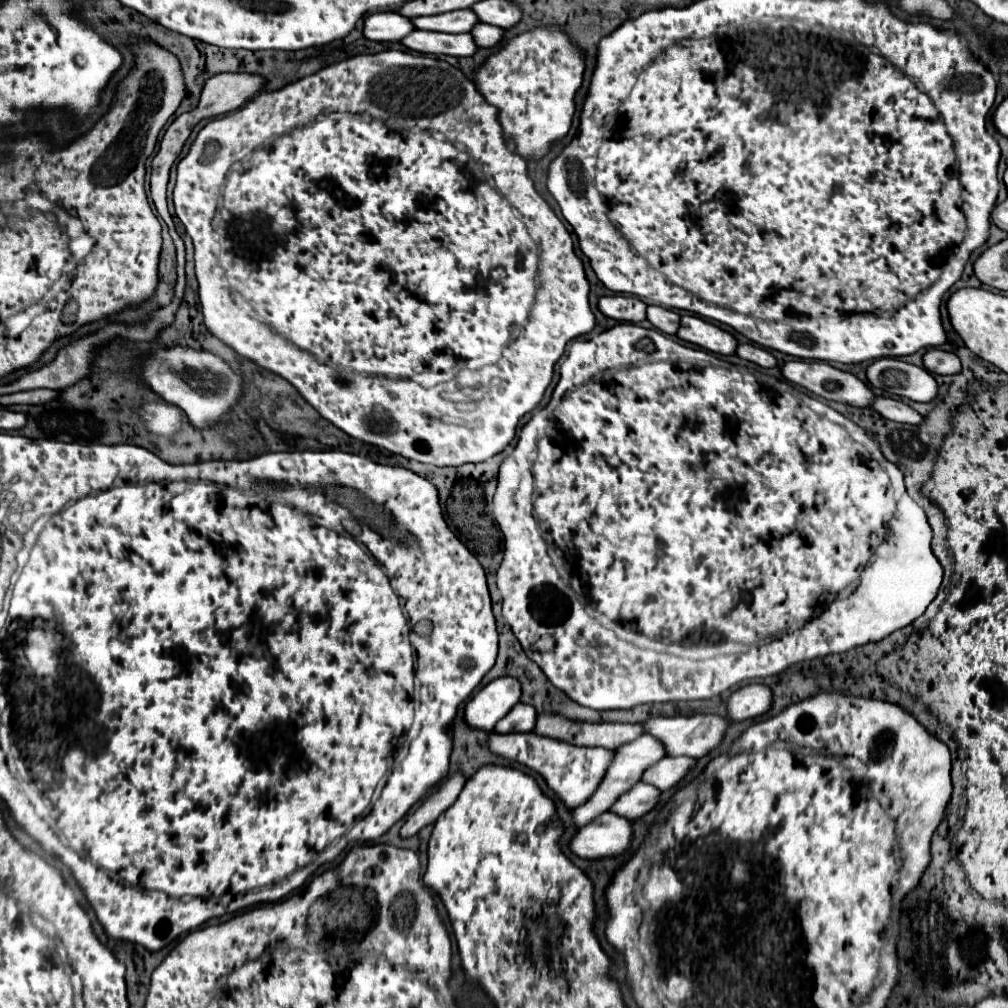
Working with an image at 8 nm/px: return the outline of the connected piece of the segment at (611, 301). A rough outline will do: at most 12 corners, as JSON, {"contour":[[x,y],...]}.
{"contour":[[605,296],[599,310],[619,322],[643,322],[647,304],[633,296]]}

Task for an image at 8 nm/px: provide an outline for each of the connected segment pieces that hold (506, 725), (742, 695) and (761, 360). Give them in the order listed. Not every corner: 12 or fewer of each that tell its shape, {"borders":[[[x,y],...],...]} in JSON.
{"borders":[[[515,704],[495,732],[531,732],[537,712],[531,704]],[[747,684],[731,694],[727,716],[741,722],[769,712],[771,688]],[[739,344],[737,356],[763,368],[777,364],[769,350],[755,344]]]}

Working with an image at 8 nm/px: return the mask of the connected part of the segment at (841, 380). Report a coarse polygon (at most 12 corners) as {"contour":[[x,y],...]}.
{"contour":[[787,362],[783,376],[825,400],[869,408],[877,396],[825,362]]}

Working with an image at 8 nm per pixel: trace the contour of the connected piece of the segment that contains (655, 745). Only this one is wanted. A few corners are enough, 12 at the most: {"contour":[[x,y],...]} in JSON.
{"contour":[[643,734],[617,748],[597,792],[573,810],[585,826],[605,814],[666,753]]}

